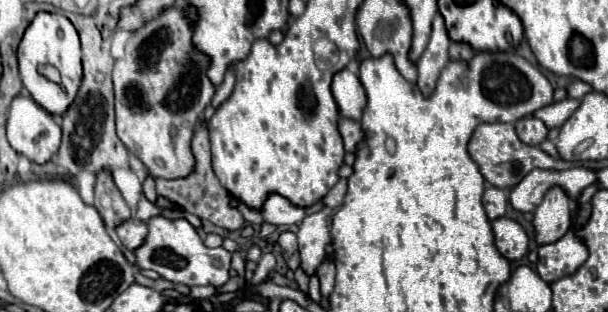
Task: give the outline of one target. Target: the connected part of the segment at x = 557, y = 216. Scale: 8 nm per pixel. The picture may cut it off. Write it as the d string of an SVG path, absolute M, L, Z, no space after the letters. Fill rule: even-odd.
M553 186L543 196L543 202L535 210L535 232L539 244L549 244L553 240L559 240L571 226L571 210L569 204L573 200L567 196L567 192L561 186Z

